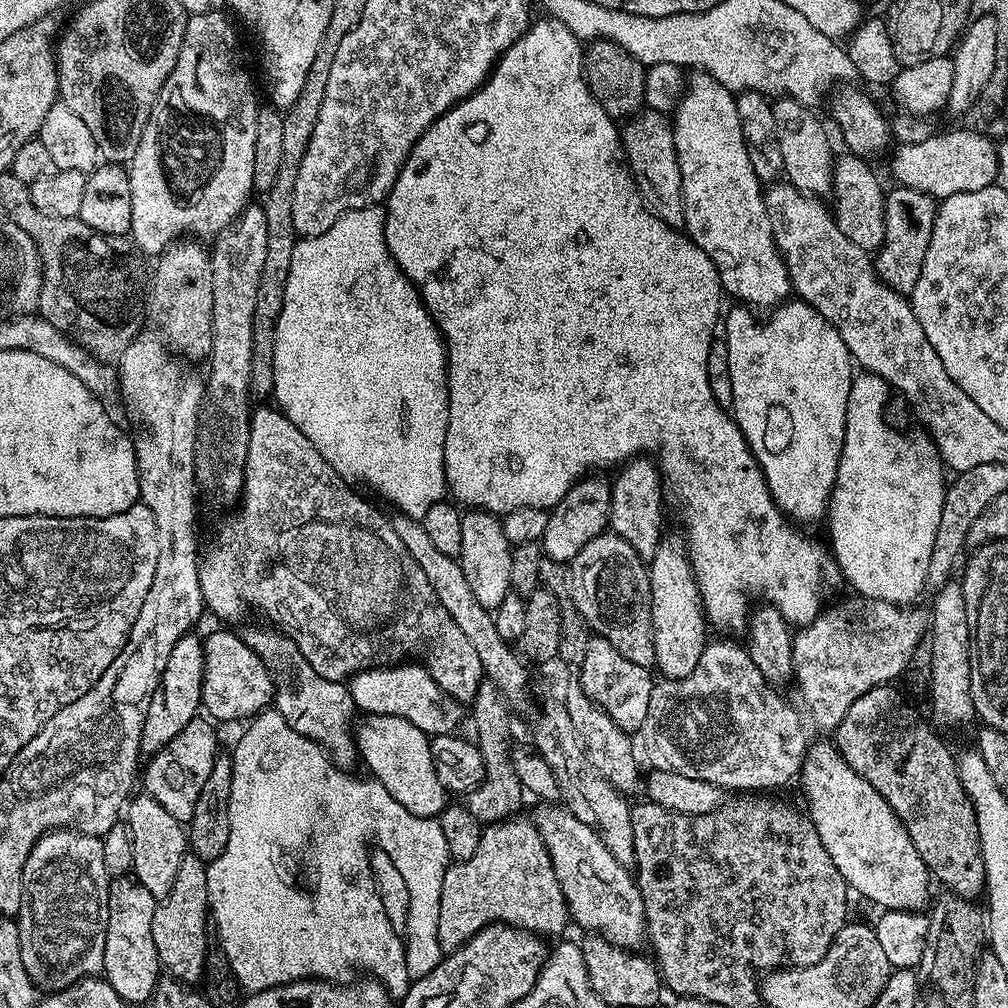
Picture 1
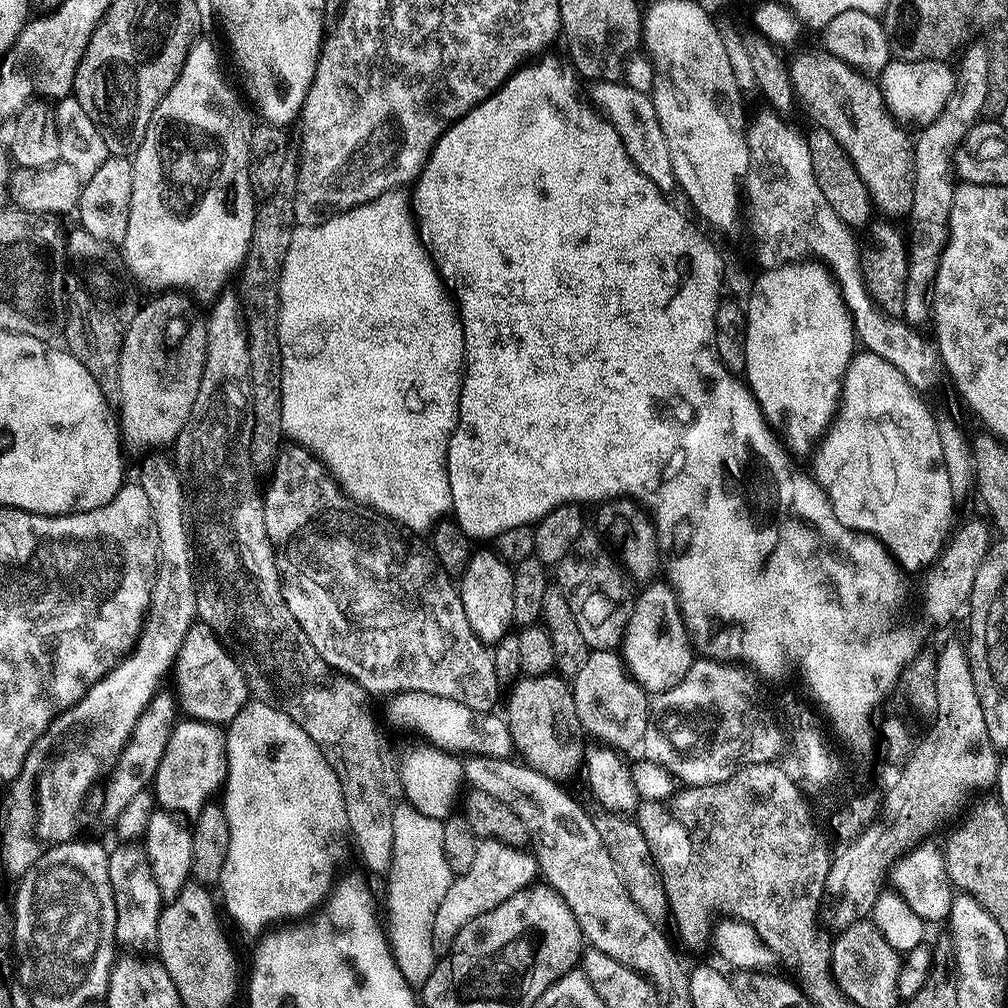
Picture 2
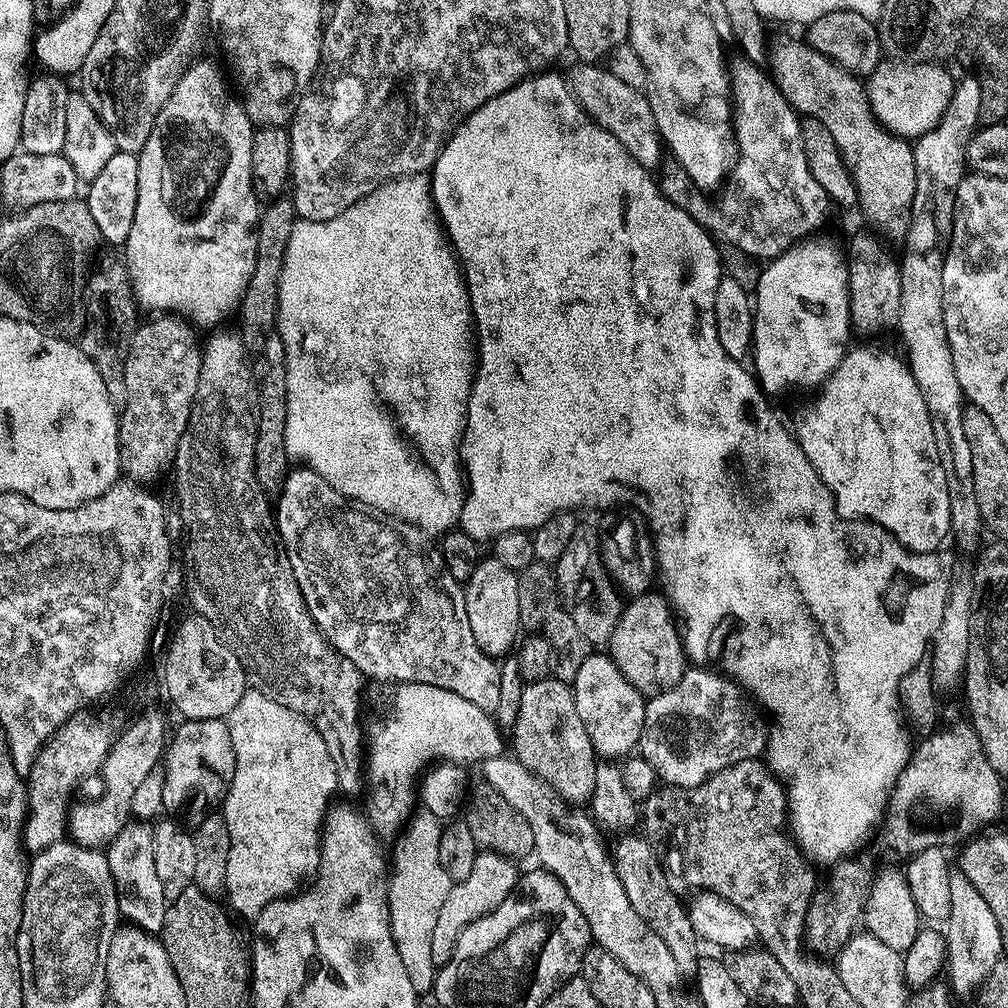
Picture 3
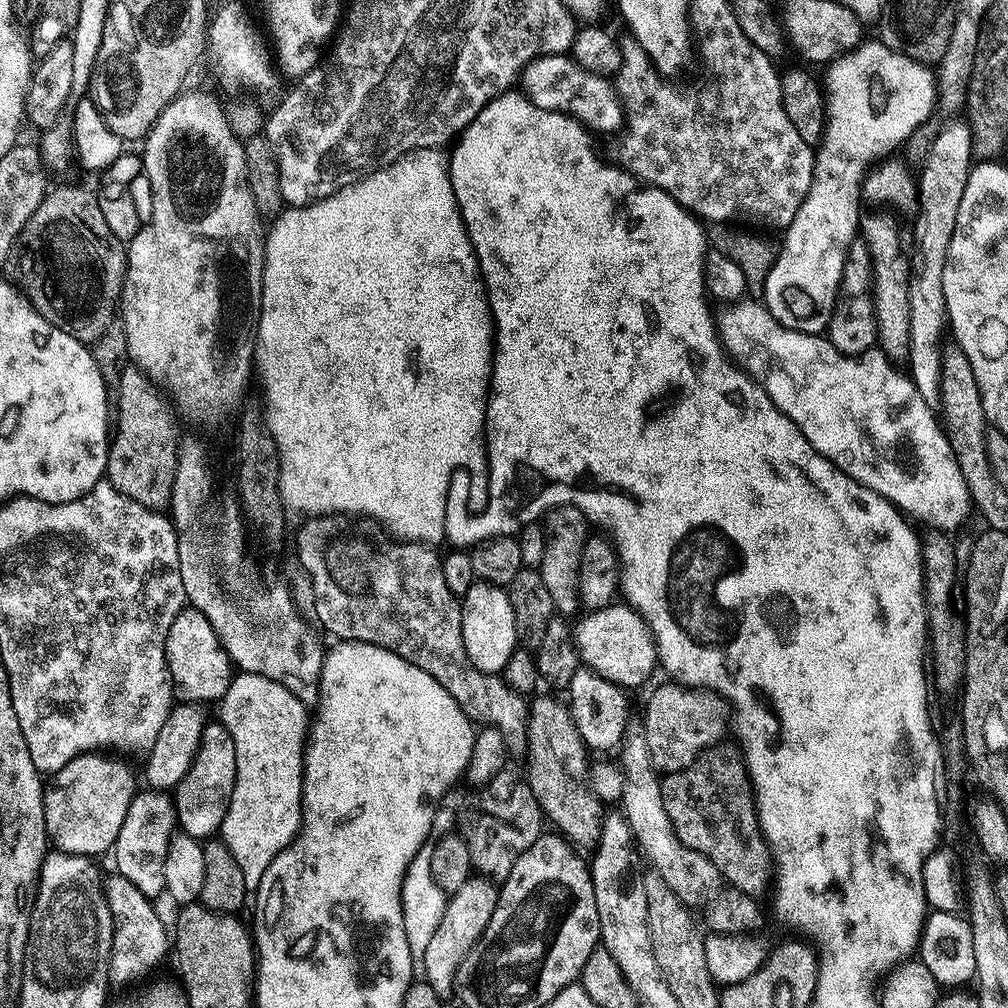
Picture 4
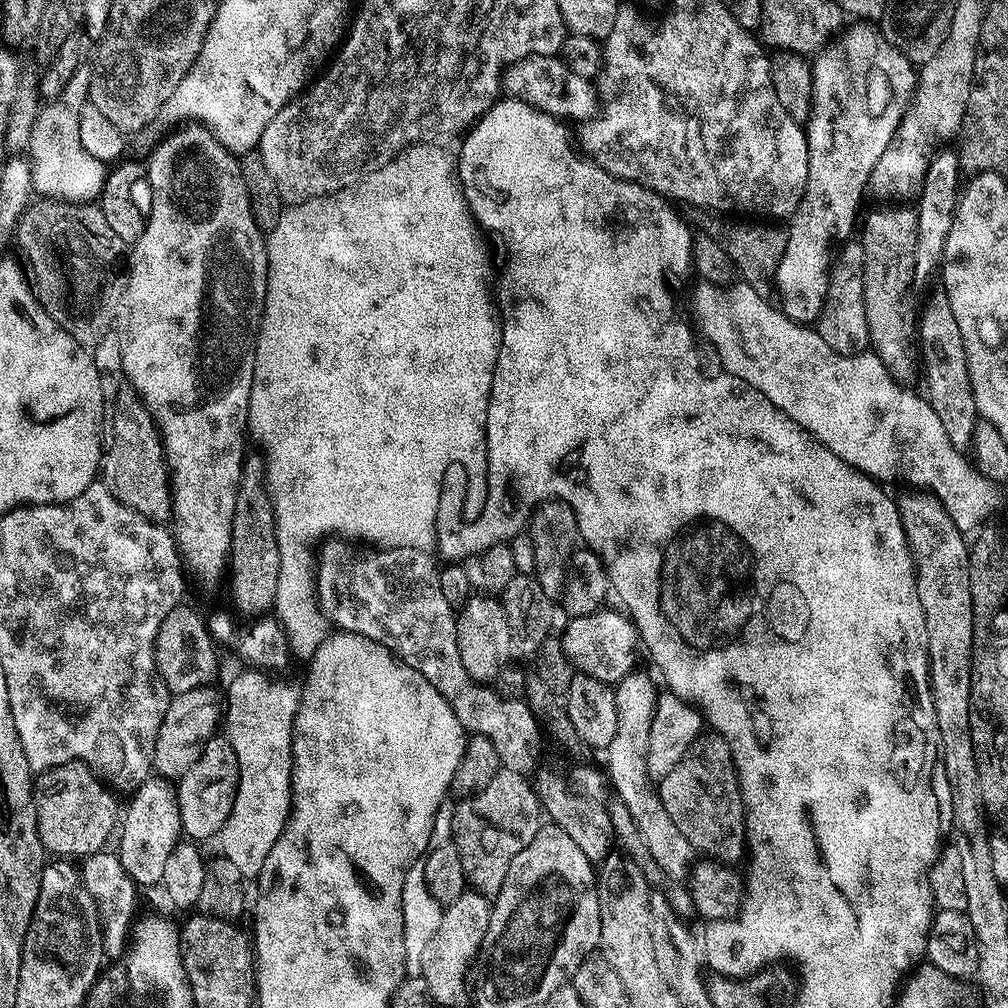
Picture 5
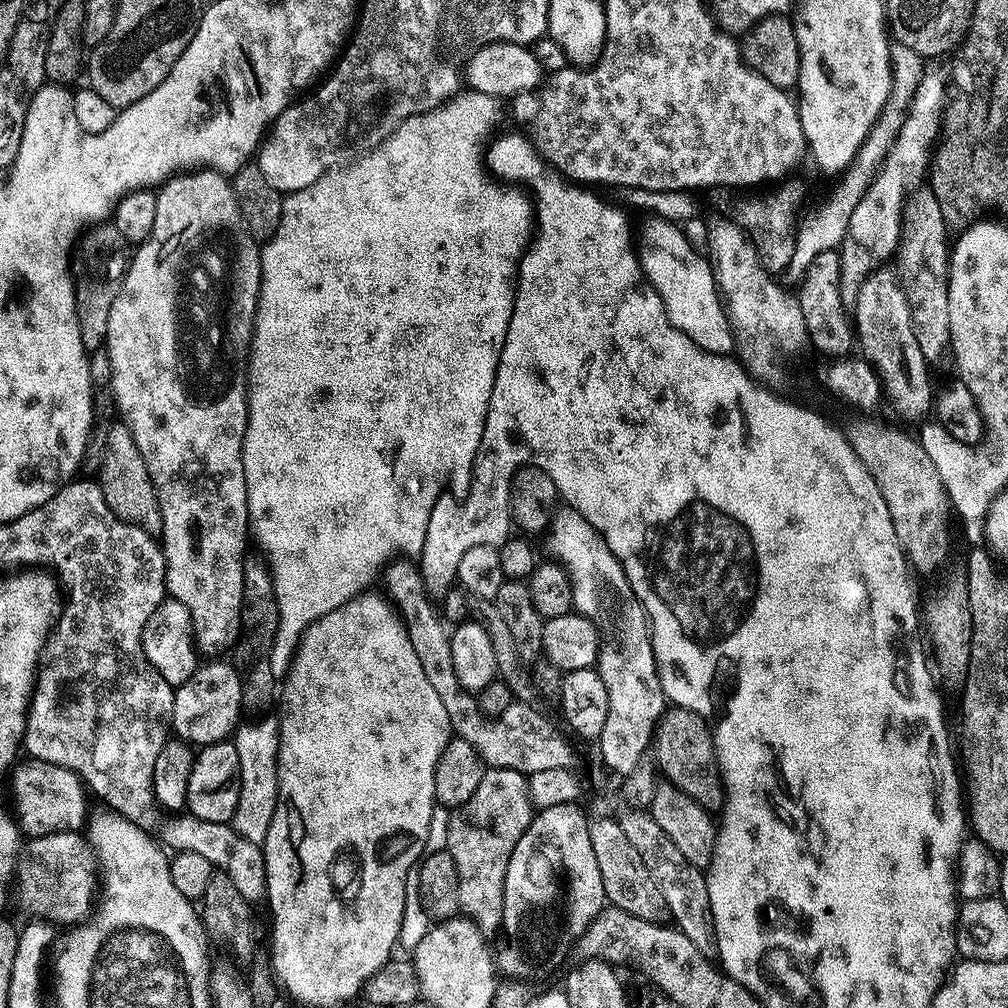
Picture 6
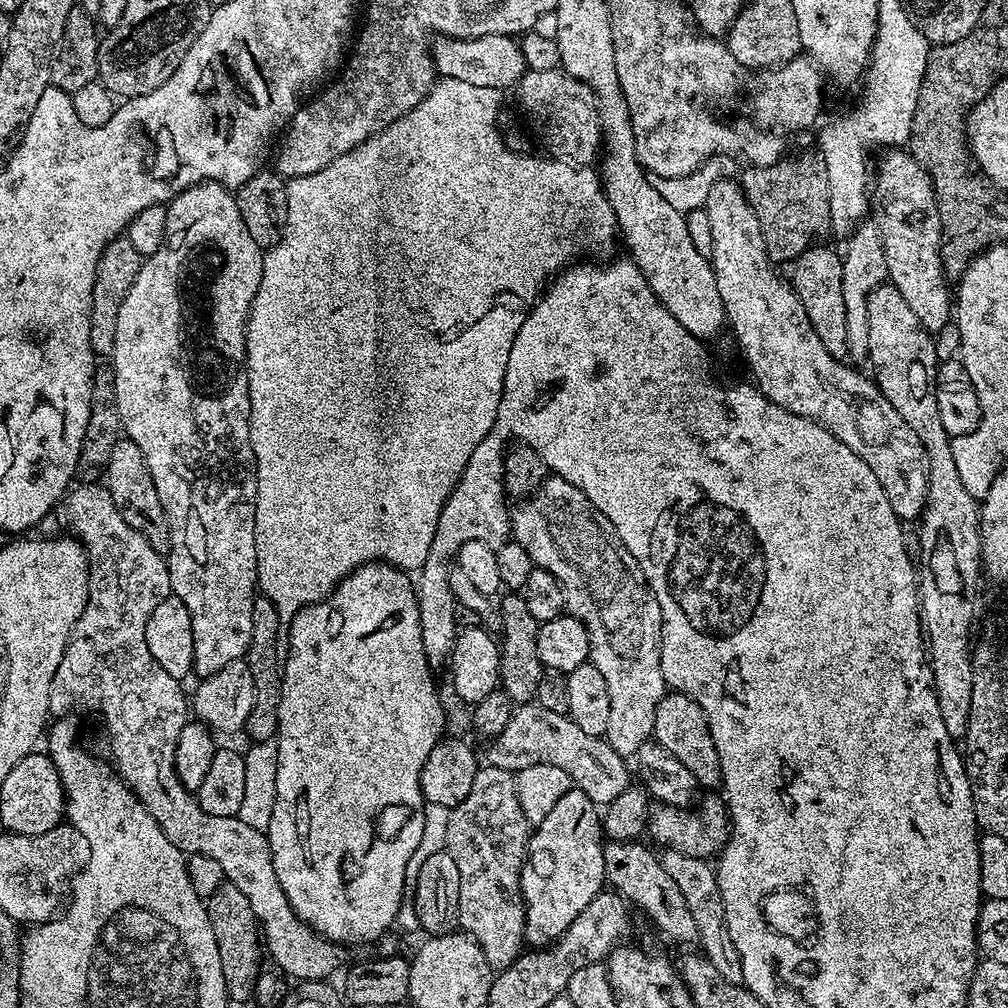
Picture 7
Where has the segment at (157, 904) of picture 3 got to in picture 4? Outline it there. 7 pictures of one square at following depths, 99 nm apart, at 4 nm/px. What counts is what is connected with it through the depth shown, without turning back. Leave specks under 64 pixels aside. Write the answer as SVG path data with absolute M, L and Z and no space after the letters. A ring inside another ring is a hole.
M137 791L130 810L126 810L126 822L122 822L122 830L118 830L118 838L110 849L110 856L116 859L115 871L149 898L164 892L166 850L178 824L173 801L166 797L163 791Z

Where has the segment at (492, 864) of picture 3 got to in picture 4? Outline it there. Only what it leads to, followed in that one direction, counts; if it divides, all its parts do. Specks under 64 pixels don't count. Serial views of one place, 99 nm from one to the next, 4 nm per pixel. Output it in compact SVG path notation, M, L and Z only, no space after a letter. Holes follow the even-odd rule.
M480 874L468 877L458 890L447 897L445 913L442 914L442 922L438 922L438 930L431 936L430 943L425 952L425 972L423 979L434 986L434 994L441 998L448 998L454 992L454 978L462 958L474 945L480 941L480 936L486 930L494 910L498 906L500 897L499 887L491 879Z

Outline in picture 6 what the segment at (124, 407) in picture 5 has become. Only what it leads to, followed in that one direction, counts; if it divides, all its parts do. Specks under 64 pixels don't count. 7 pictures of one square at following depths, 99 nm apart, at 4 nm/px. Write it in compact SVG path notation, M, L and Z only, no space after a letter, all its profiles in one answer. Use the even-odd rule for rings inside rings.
M117 422L108 432L104 440L104 461L100 464L98 483L106 498L106 506L114 512L118 519L127 524L136 524L146 530L153 538L162 533L162 510L154 490L154 482L150 478L150 470L144 461L142 450L134 440L134 434L128 425Z

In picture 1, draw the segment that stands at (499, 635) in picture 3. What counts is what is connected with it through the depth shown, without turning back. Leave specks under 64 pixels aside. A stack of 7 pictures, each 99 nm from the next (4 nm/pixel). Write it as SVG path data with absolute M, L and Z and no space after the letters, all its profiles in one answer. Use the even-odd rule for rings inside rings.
M468 510L462 515L462 550L458 561L474 595L489 610L499 608L500 603L512 591L510 582L510 558L514 545L506 538L501 517L483 510Z

